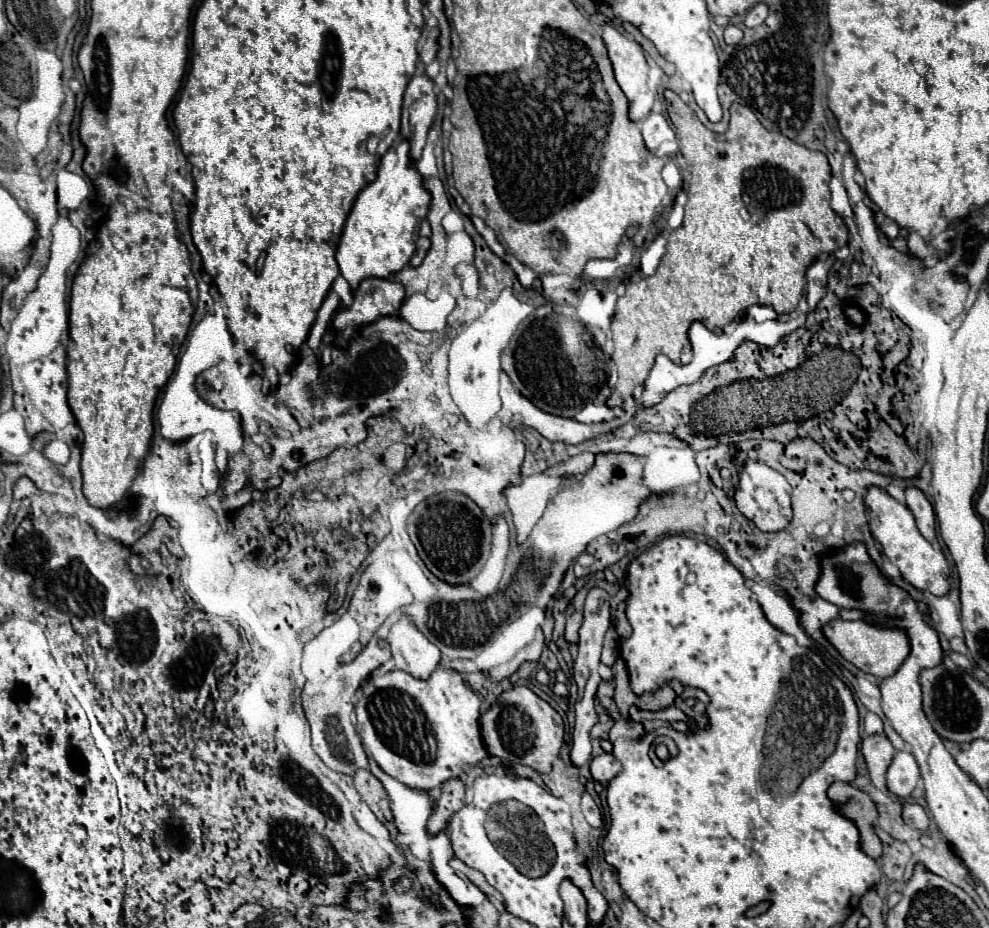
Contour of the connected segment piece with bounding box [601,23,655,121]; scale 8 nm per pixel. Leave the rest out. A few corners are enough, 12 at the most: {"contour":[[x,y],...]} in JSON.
{"contour":[[605,23],[603,41],[633,121],[649,115],[643,47]]}

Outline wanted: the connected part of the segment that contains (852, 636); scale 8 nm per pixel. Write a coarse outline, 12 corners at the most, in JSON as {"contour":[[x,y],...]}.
{"contour":[[843,621],[823,633],[847,661],[879,679],[911,649],[905,629]]}

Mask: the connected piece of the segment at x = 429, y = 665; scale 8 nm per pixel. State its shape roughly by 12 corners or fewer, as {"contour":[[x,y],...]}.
{"contour":[[409,617],[391,627],[397,669],[427,679],[441,657]]}

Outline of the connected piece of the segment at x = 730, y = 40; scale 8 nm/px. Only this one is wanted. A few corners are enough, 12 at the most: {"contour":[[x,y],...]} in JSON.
{"contour":[[729,24],[724,29],[728,45],[739,45],[743,32]]}

